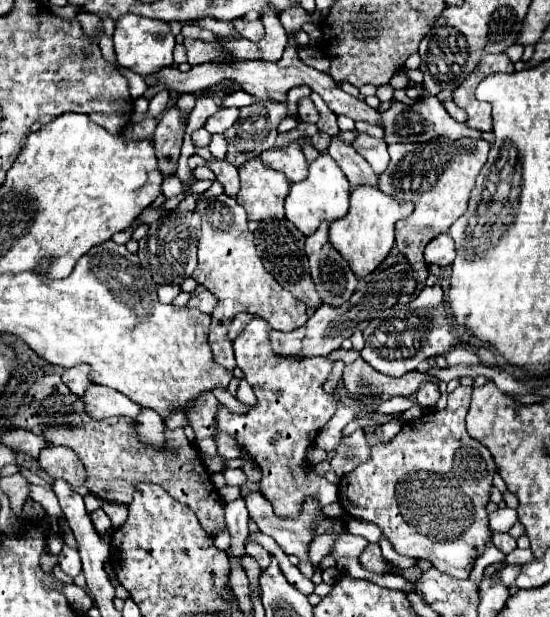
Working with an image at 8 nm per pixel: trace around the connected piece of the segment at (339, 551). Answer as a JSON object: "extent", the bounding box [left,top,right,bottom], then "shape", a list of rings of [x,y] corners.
{"extent":[330,534,368,558],"shape":[[[340,534],[334,540],[334,546],[330,550],[332,558],[348,558],[348,556],[360,556],[360,552],[368,546],[368,540],[362,536],[352,536],[352,534]]]}

